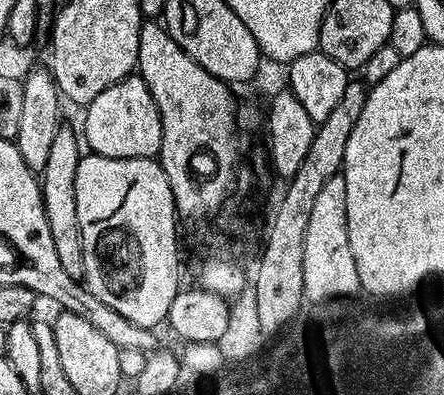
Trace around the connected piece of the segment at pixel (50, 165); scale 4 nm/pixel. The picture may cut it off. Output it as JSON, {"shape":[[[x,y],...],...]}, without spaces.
{"shape":[[[61,126],[53,138],[53,146],[49,149],[49,159],[41,173],[41,187],[43,190],[43,205],[45,218],[49,222],[49,235],[53,238],[53,246],[57,249],[57,258],[65,269],[65,274],[76,282],[83,280],[85,274],[85,250],[81,246],[81,226],[77,222],[77,166],[81,159],[81,140],[75,132],[67,126]]]}

